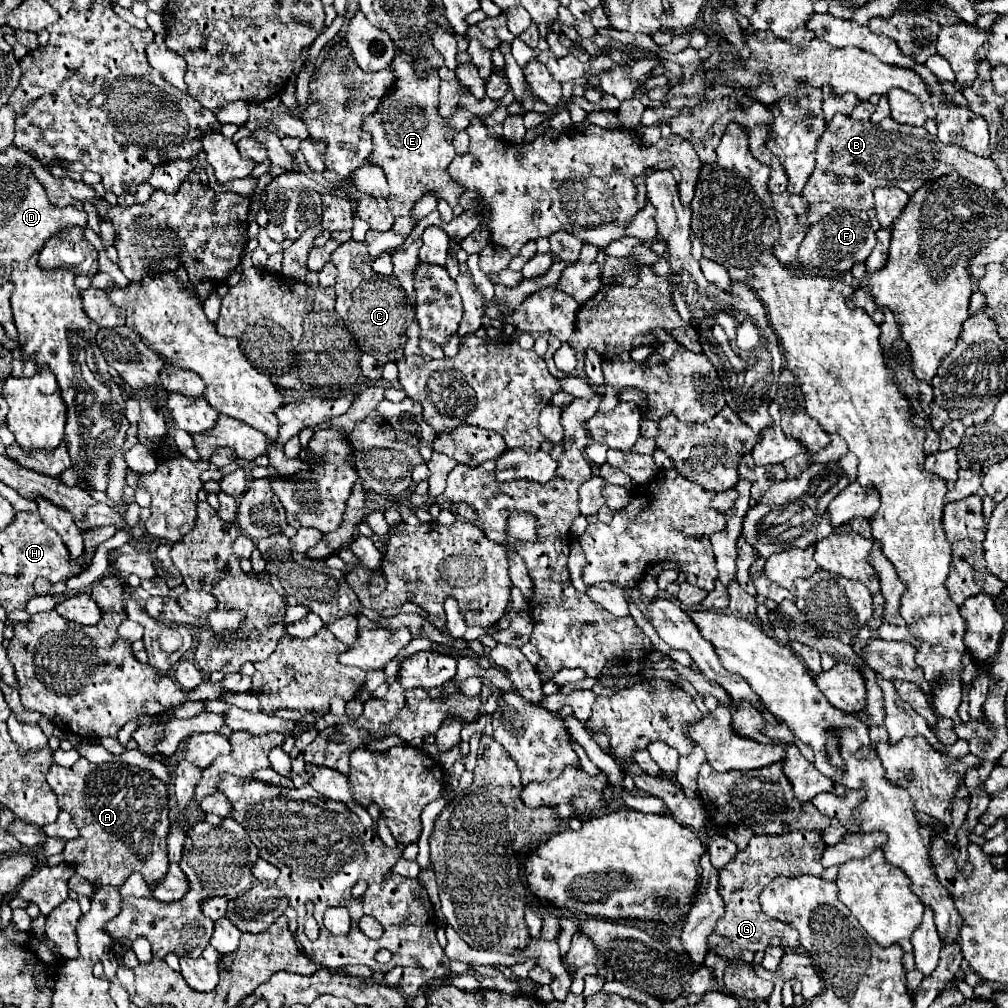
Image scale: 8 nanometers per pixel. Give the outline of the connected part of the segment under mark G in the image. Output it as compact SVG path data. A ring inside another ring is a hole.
M795 830L781 836L753 836L749 846L735 856L735 862L719 870L719 894L725 902L725 916L719 920L713 940L709 946L733 948L733 950L765 950L769 946L779 946L783 950L795 950L799 942L798 932L789 924L772 920L763 914L759 904L761 890L779 876L799 876L813 874L821 876L825 870L821 866L821 856L827 850L819 830Z

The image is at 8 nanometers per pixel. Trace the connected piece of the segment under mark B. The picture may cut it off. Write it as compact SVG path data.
M835 114L819 138L815 170L801 194L811 206L807 218L801 218L801 222L815 224L835 208L867 212L874 207L875 188L899 186L907 194L913 194L923 182L951 170L959 170L967 180L989 190L1001 190L1007 184L991 158L979 158L959 146L947 146L923 126L899 124L893 118L885 118L877 126L869 120L859 122L851 116Z

